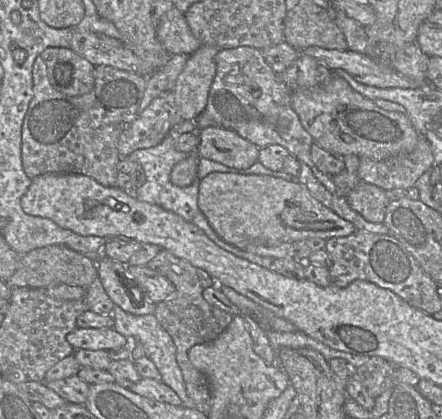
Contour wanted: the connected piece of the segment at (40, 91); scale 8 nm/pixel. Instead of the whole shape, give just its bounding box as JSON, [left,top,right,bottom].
[22,56,147,186]

